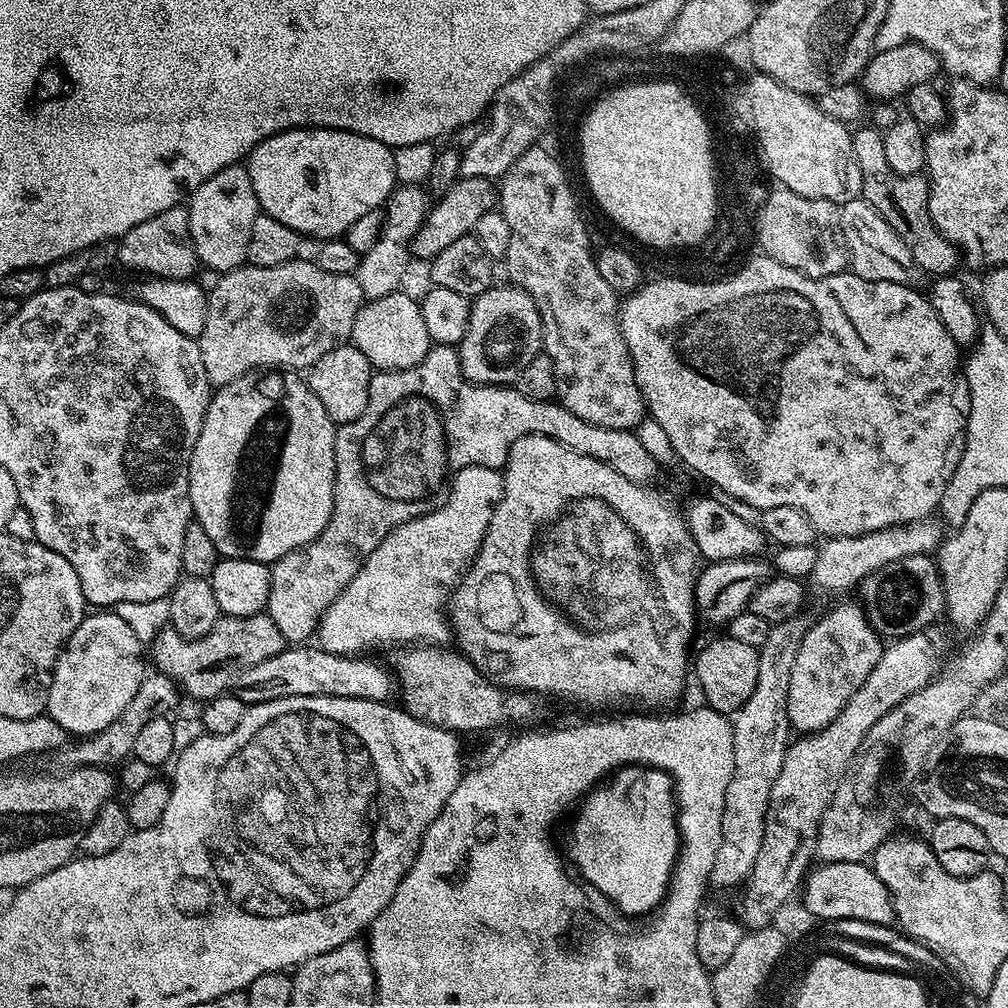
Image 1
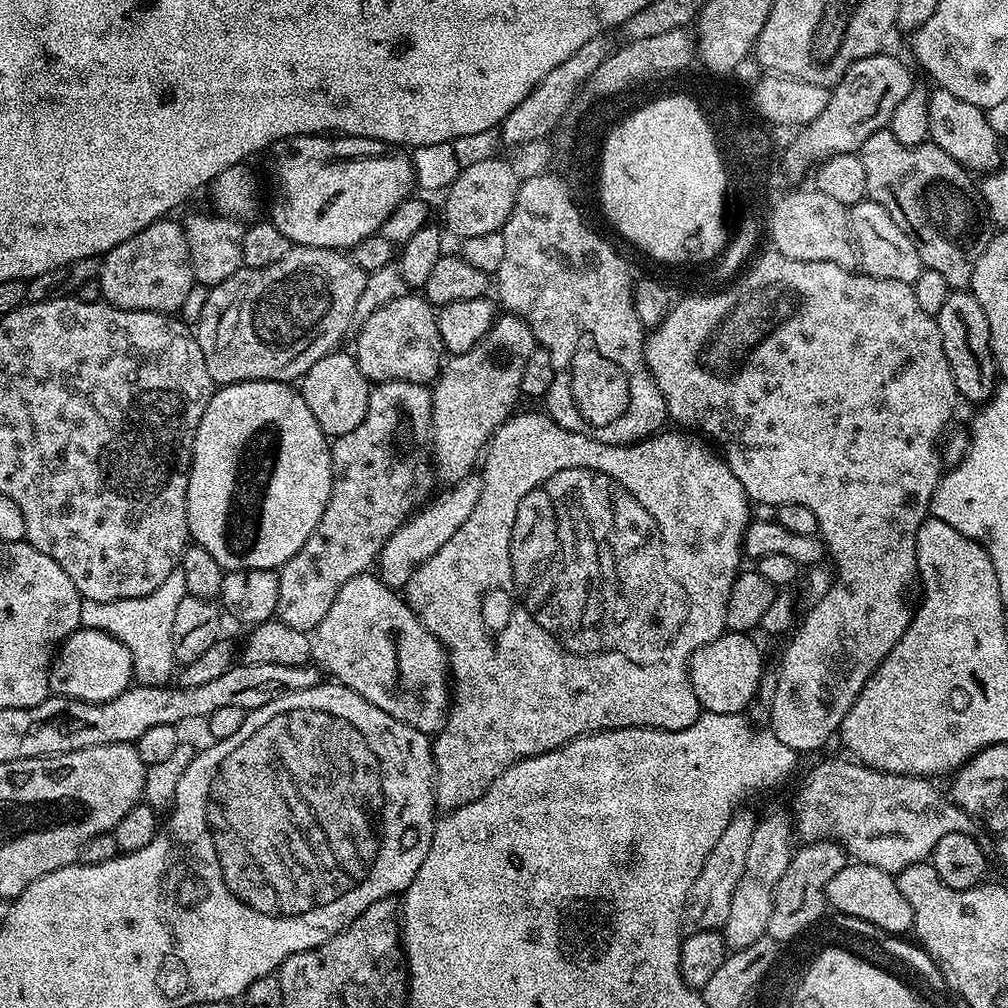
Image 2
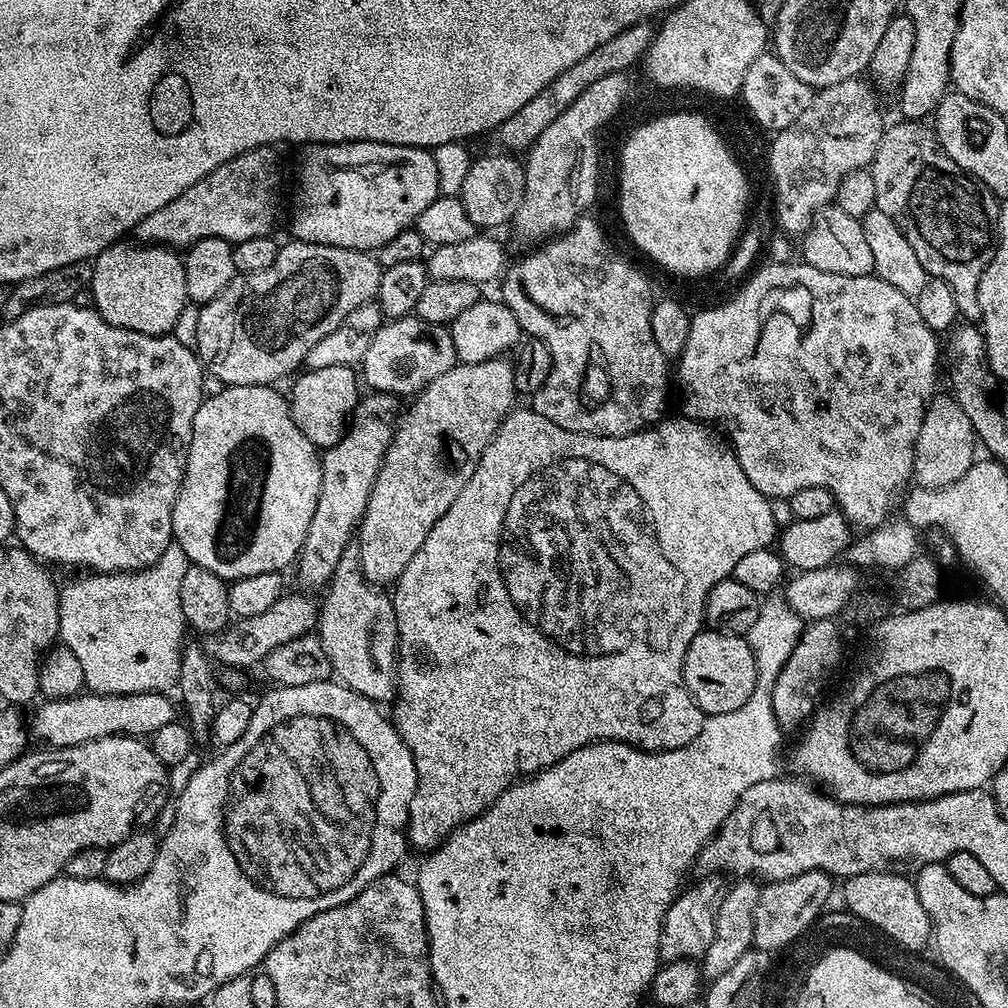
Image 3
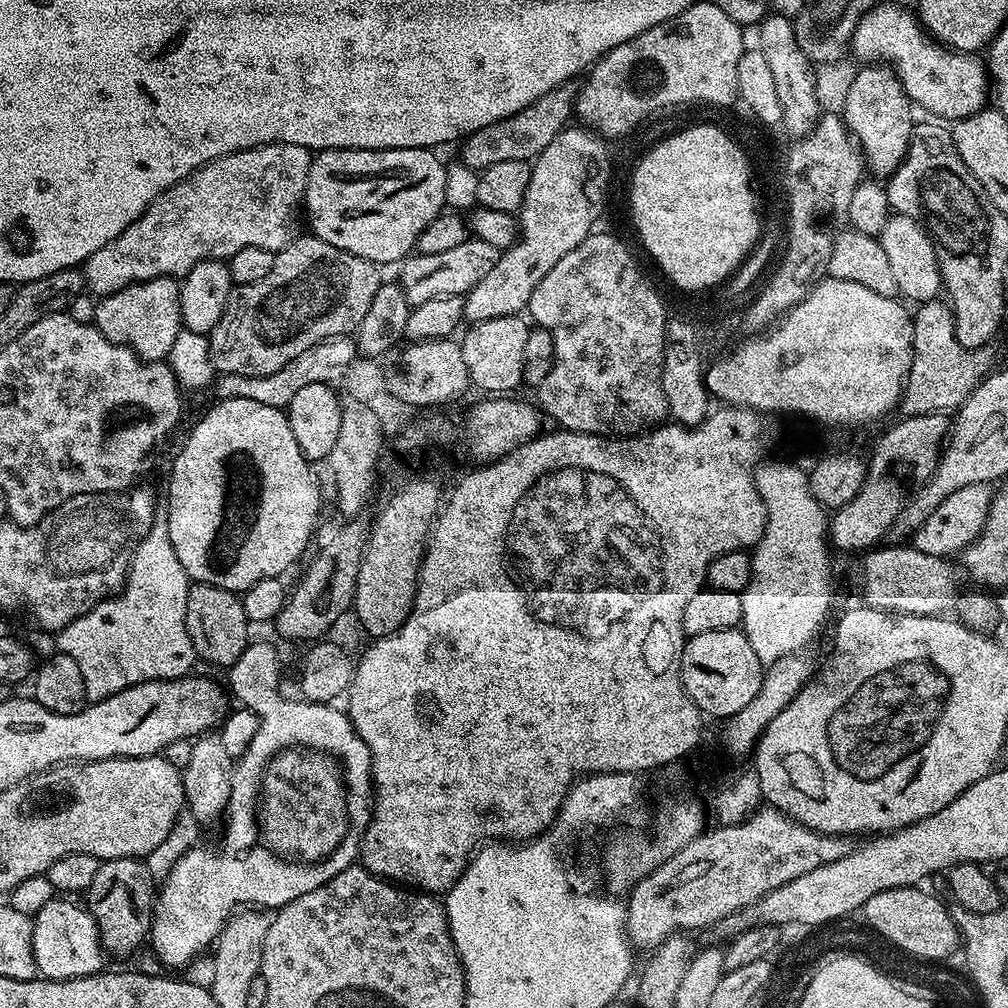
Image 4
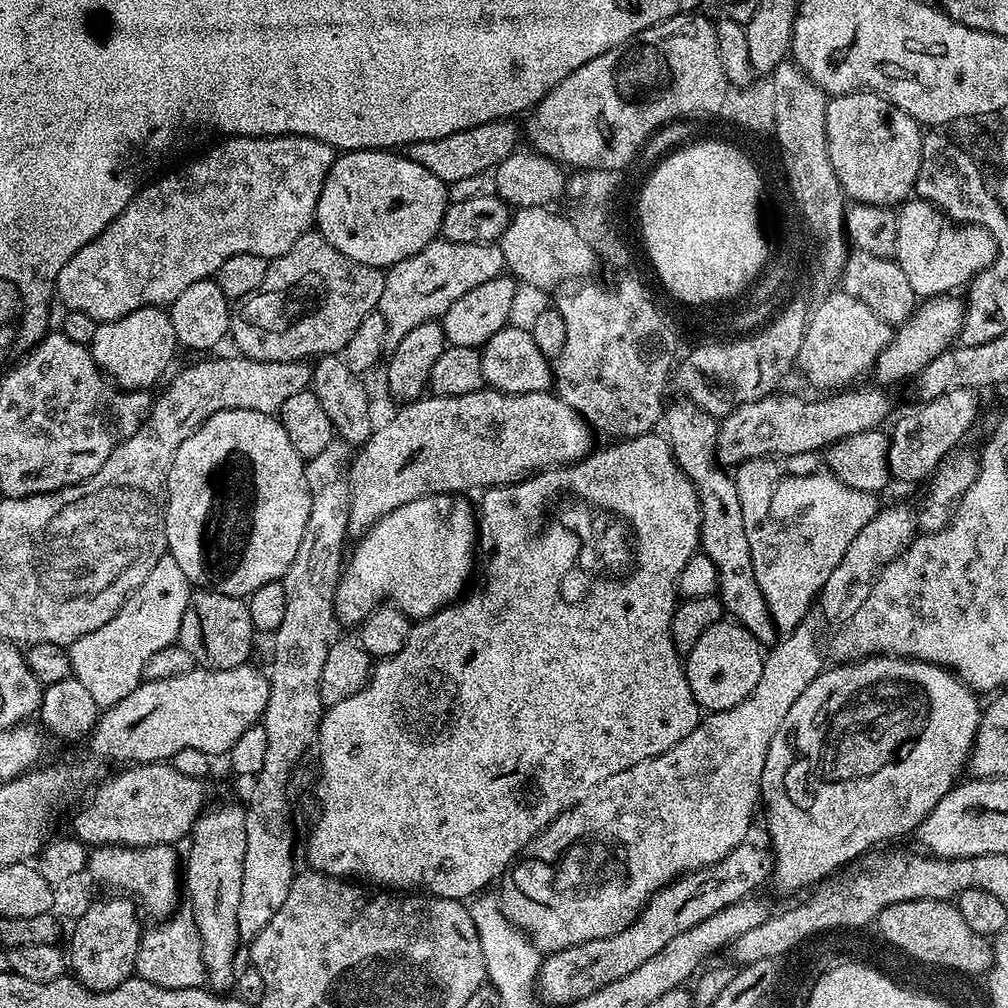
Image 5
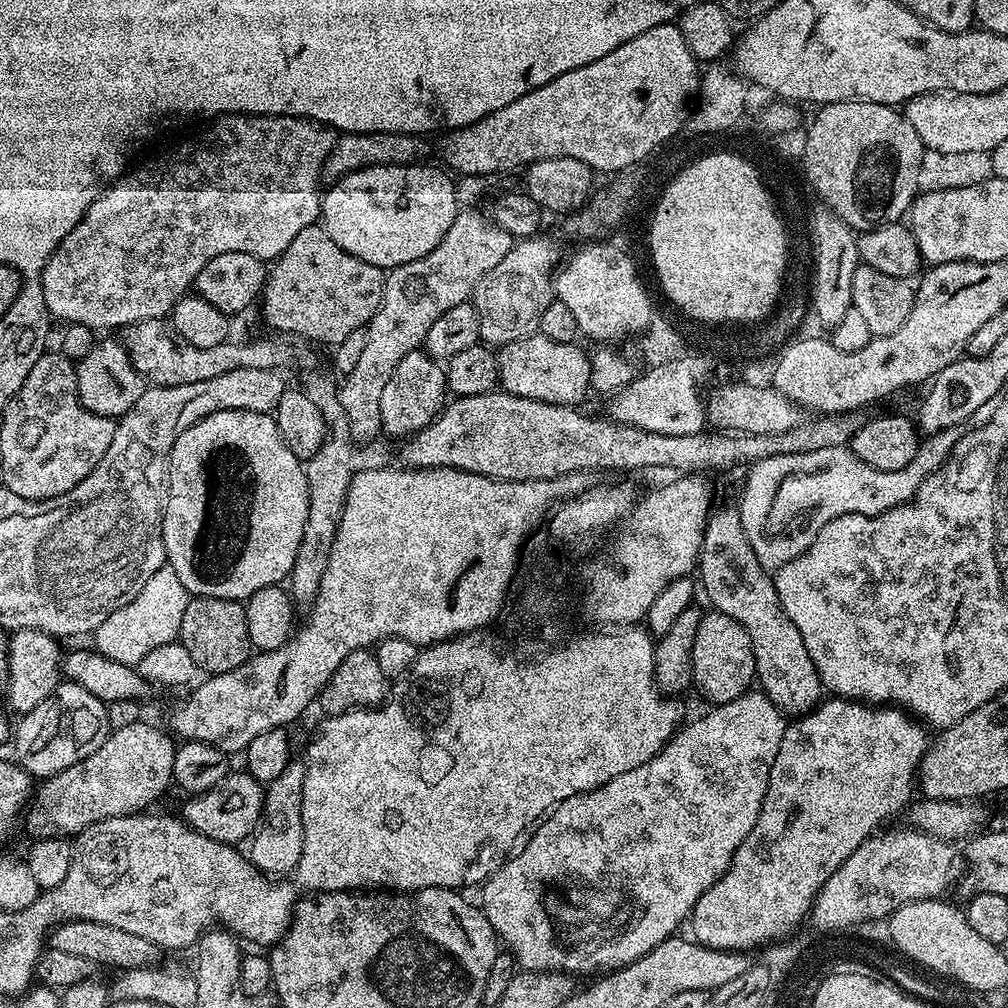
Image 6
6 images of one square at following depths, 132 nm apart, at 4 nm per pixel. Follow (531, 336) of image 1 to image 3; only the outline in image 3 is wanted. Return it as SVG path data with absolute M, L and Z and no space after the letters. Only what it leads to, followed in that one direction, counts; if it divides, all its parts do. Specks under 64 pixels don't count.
M508 358L473 364L457 362L446 374L438 374L409 403L413 404L408 413L400 425L395 425L364 518L358 525L360 561L368 583L395 585L402 570L410 566L410 558L422 550L434 522L450 510L454 498L462 494L462 486L470 482L484 447L496 437L500 423L517 403L512 366Z

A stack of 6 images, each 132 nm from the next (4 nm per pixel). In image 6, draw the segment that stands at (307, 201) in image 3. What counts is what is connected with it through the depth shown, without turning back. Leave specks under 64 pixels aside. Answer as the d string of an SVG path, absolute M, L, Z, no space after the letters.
M428 162L354 170L335 181L328 193L323 193L320 202L322 227L330 238L334 238L334 242L338 242L338 246L342 246L342 250L354 254L354 258L362 258L362 262L370 262L370 266L391 270L414 262L430 254L430 250L434 250L438 242L446 238L446 230L450 230L456 217L456 180L447 171L444 172L431 168Z

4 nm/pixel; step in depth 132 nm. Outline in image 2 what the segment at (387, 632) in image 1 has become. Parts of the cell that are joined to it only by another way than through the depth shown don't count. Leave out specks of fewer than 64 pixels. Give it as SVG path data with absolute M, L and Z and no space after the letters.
M469 474L465 480L457 480L445 488L448 489L433 504L425 503L424 509L421 507L419 511L409 516L385 542L384 549L378 557L378 575L391 588L403 589L414 574L416 565L430 558L438 550L442 550L443 544L454 535L454 530L458 530L458 526L462 526L462 522L470 518L470 510L474 510L480 497L480 477Z

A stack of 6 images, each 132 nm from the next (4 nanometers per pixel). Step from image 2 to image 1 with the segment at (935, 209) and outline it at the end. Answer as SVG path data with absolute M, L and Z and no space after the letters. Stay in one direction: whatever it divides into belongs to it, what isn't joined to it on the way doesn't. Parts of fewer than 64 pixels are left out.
M875 127L872 128L856 128L852 132L854 156L862 170L862 199L874 206L874 210L878 210L882 218L886 218L886 222L902 238L902 242L906 242L913 265L919 271L921 268L924 272L932 272L933 277L953 275L957 271L956 267L961 267L962 264L960 249L934 226L928 213L927 179L923 175L896 174L886 162L883 135Z

